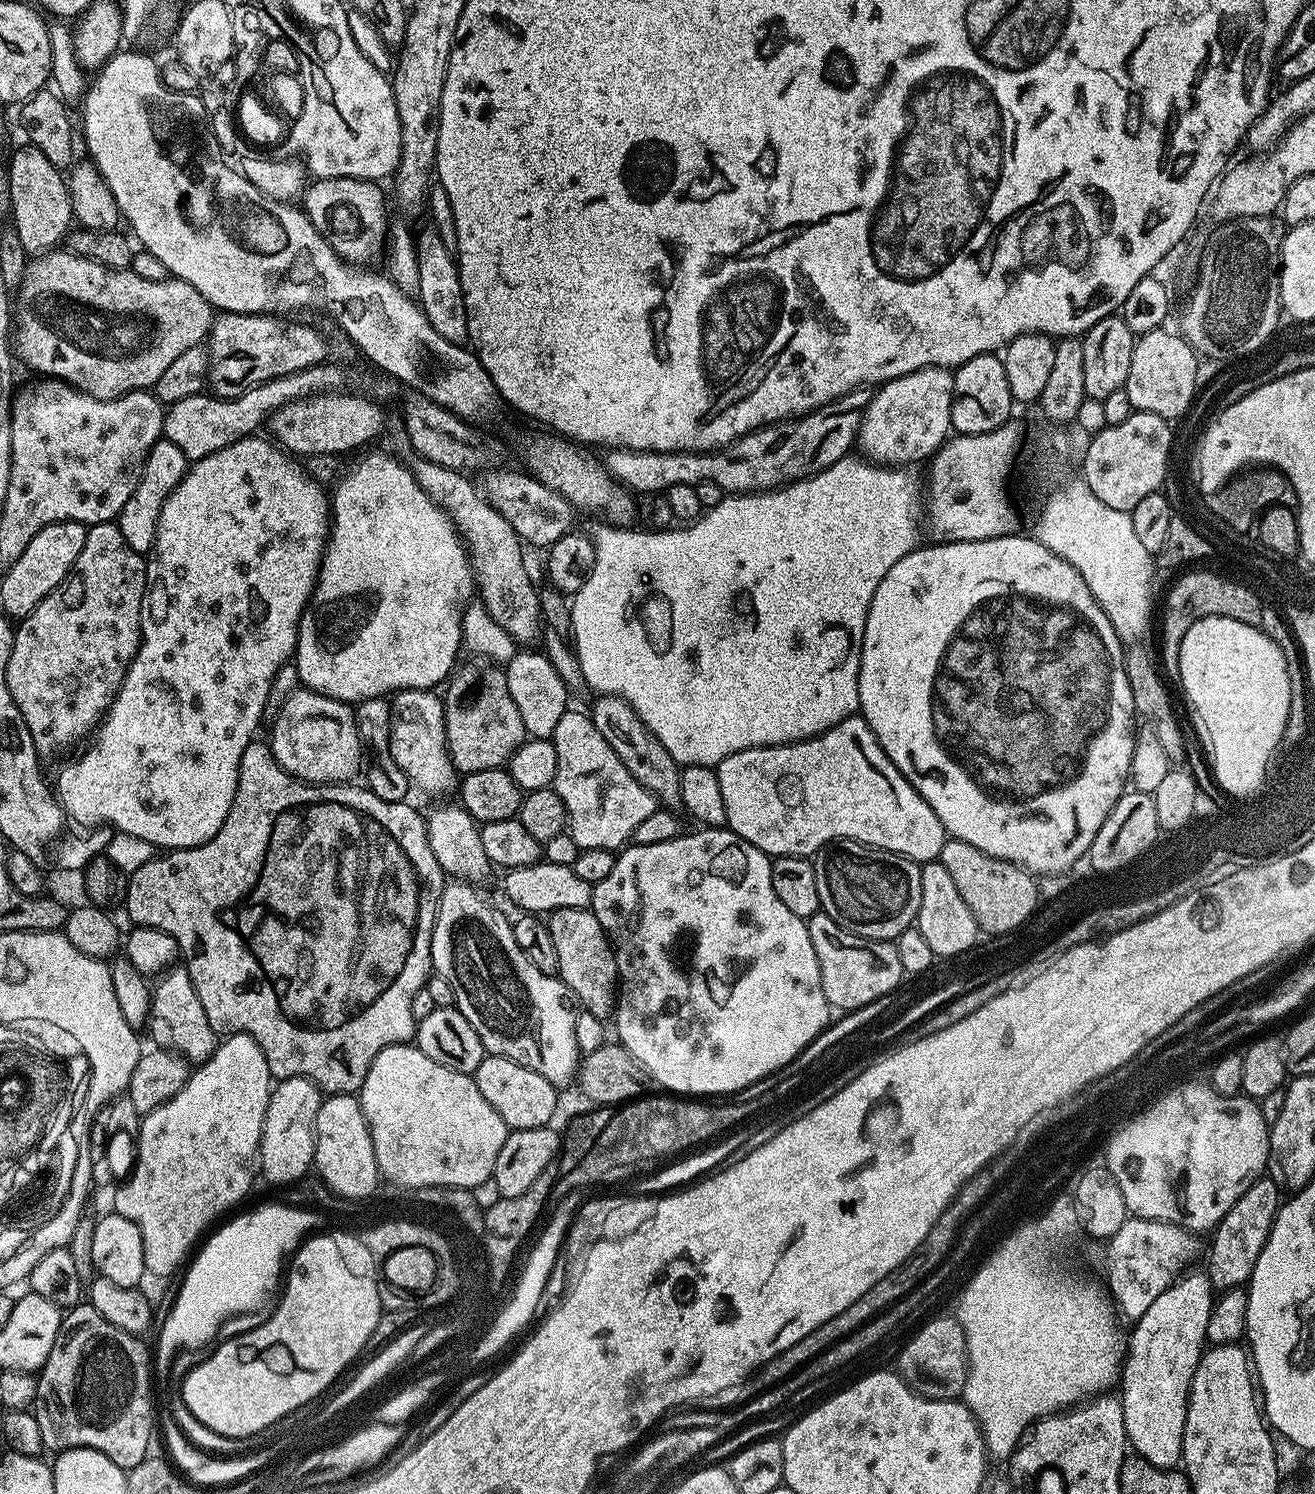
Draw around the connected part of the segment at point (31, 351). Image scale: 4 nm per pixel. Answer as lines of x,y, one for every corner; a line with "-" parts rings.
53,250
37,255
28,265
17,296
20,297
17,300
15,297
14,300
14,348
18,356
18,351
20,351
21,358
37,372
36,374
44,378
60,380
60,372
56,372
56,364
44,364
44,360
48,360
48,356
52,356
52,360
60,360
60,356
64,356
64,360
68,360
68,356
88,356
88,332
92,332
92,312
96,312
96,328
100,328
100,316
104,316
104,352
100,352
100,388
88,388
86,392
99,400
116,400
119,396
125,396
127,392
155,389
159,385
160,379
166,374
166,370
170,370
174,358
178,358
178,354
182,354
186,350
197,347
203,341
200,339
203,336
205,339
211,333
214,319
212,303
206,298
202,298
202,294
198,294
198,290
194,290
194,286
190,286
186,282
175,278
169,278
160,284
146,282
146,278
138,278
138,274
134,274
130,270
107,268
106,265
100,264
98,261
77,256
75,252
67,250

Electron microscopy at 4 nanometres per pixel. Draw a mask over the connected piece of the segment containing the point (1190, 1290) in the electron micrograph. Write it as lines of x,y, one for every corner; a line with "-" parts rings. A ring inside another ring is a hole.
1207,1271
1192,1272
1181,1275
1154,1302
1150,1310
1142,1314
1142,1318
1135,1321
1132,1341
1127,1341
1126,1355
1122,1365
1122,1384
1124,1392
1119,1393
1122,1402
1124,1425
1128,1435
1128,1443
1135,1455
1146,1458
1159,1468
1175,1469
1181,1463
1184,1451
1182,1438
1186,1426
1186,1410
1188,1409
1188,1395
1194,1378
1194,1370
1198,1370
1200,1357
1206,1351
1206,1322
1210,1322
1210,1310
1214,1299
1214,1289

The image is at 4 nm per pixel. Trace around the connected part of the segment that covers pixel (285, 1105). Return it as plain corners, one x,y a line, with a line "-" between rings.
304,1076
286,1078
273,1087
258,1153
259,1171
264,1171
270,1183
287,1186
309,1175
316,1159
316,1119
321,1099
322,1089

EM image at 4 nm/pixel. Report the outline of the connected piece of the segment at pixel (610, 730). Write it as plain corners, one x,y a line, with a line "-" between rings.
603,694
597,695
595,699
591,701
590,717
594,726
598,726
598,734
602,734
606,742
610,742
610,747
614,749
614,754
618,754
618,758
622,758
626,770
630,770
630,774
634,774
634,778
638,778
638,782
642,782
642,786
646,786
646,790
650,790
663,807
669,810
679,809
681,765
670,758
666,746
662,746
662,742
654,738
650,726
646,726
646,722
638,718
630,702
626,702
621,696

